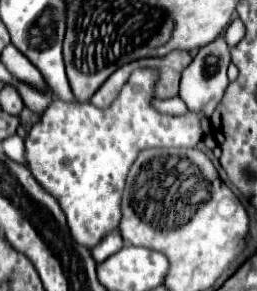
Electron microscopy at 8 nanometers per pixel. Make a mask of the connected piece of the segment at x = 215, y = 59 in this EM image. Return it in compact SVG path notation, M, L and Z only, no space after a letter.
M223 36L215 38L213 42L209 42L207 46L203 46L197 56L193 58L193 62L185 68L183 78L181 78L181 88L179 88L179 98L187 104L189 110L195 112L203 112L205 116L211 116L215 106L221 102L225 88L229 84L227 80L227 66L229 66L229 46L225 42Z

